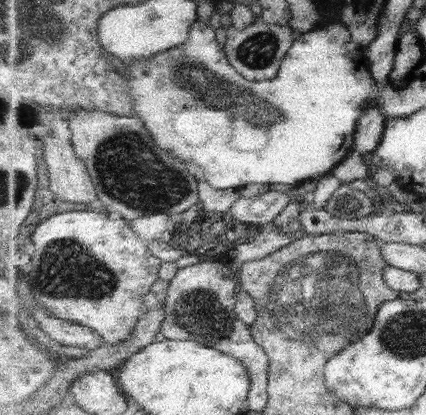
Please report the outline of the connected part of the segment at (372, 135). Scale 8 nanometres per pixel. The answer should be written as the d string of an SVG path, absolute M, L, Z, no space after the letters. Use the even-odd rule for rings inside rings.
M372 102L367 107L367 114L363 114L363 118L359 118L359 126L357 126L357 136L354 140L354 148L357 152L364 154L372 154L379 146L384 135L387 118L380 109L378 102Z

